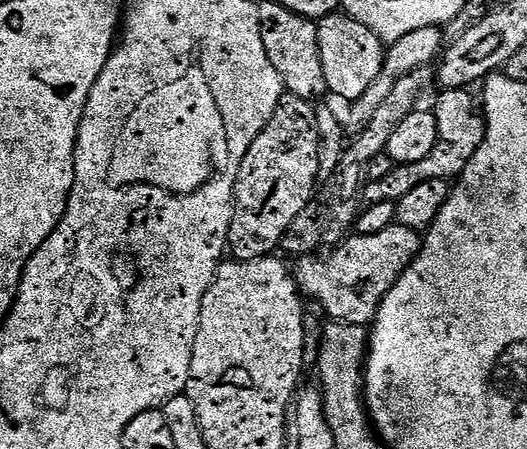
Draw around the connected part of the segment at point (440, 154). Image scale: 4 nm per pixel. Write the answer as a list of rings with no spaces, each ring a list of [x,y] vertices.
[[[449,90],[444,93],[446,102],[453,104],[453,128],[438,127],[435,146],[431,150],[431,154],[427,158],[423,158],[423,162],[398,164],[390,167],[391,170],[386,176],[381,176],[378,180],[371,181],[370,184],[368,181],[363,188],[363,200],[365,196],[366,205],[379,202],[391,202],[396,205],[397,200],[403,198],[403,194],[415,190],[415,186],[420,186],[423,182],[431,182],[435,178],[435,174],[445,178],[450,175],[448,172],[455,171],[454,173],[456,173],[458,169],[464,170],[469,165],[471,158],[479,150],[482,140],[485,139],[485,121],[479,115],[478,105],[477,108],[473,105],[469,94],[465,90]]]

